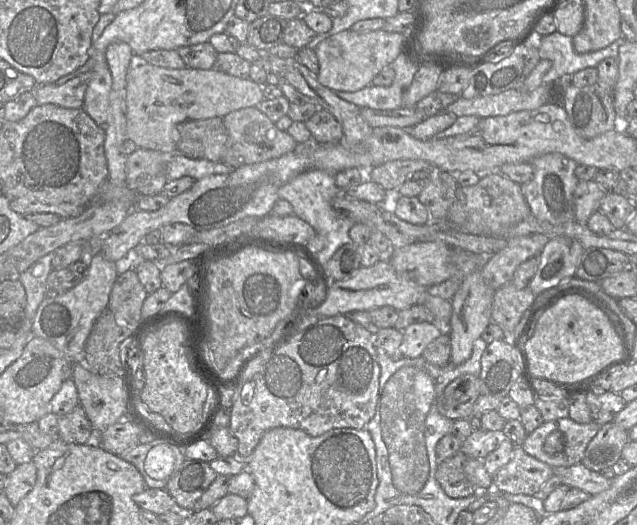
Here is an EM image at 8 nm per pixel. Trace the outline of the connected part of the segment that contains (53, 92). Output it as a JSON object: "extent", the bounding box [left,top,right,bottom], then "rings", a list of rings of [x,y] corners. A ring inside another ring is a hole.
{"extent":[31,71,92,109],"rings":[[[92,71],[85,72],[62,85],[37,85],[31,92],[37,105],[54,104],[63,108],[78,109],[83,101]]]}

